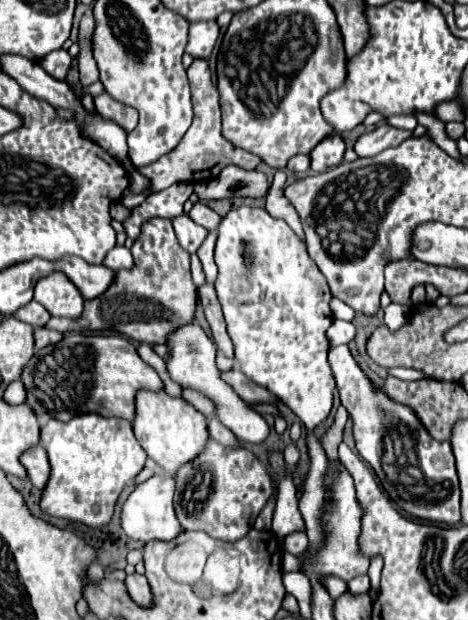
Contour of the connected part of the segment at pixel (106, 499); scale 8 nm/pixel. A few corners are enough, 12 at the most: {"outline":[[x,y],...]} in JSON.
{"outline":[[123,418],[41,428],[41,512],[99,528],[147,460]]}

